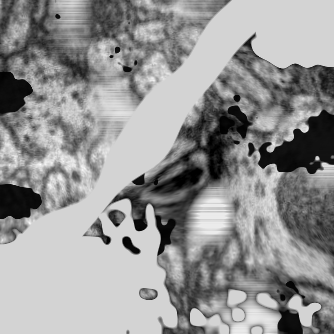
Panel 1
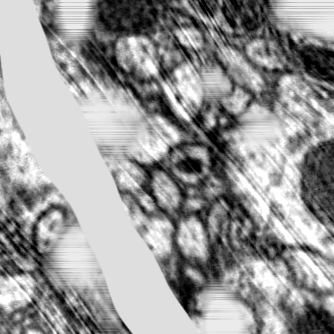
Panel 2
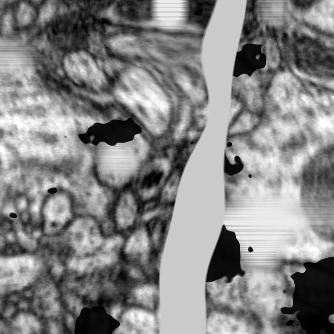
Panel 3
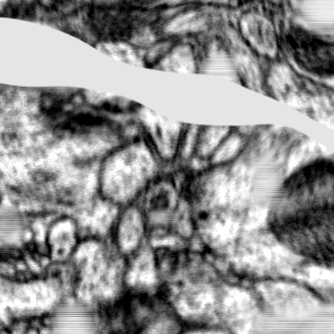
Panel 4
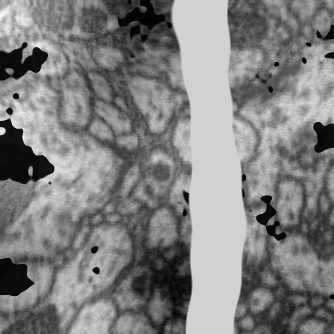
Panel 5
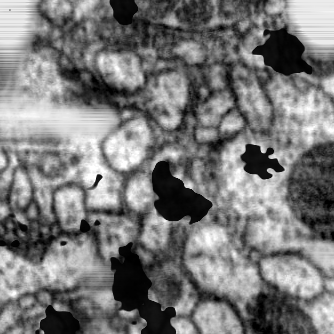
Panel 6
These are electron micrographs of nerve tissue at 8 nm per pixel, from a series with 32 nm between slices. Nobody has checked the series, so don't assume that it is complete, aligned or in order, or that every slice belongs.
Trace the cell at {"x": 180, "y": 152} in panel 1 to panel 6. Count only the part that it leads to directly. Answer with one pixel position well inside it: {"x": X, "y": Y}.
{"x": 128, "y": 146}

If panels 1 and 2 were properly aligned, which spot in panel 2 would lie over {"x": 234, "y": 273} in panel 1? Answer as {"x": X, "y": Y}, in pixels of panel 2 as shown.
{"x": 247, "y": 243}

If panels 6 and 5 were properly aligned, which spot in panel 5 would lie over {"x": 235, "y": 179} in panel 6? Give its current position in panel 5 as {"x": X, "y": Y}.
{"x": 93, "y": 181}

